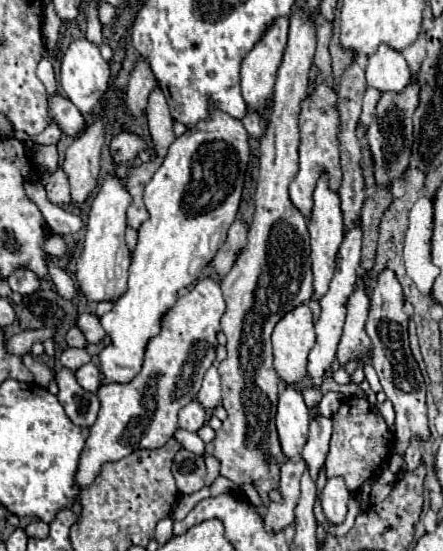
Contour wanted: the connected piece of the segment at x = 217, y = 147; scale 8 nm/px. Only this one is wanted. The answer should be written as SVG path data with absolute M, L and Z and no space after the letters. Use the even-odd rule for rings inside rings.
M212 100L208 106L208 118L188 128L168 148L162 166L146 184L144 204L148 208L150 218L138 228L138 244L132 252L128 292L116 300L114 308L108 314L100 318L104 330L112 338L112 344L100 352L100 364L104 372L102 382L130 382L134 378L134 374L142 366L144 346L148 344L148 338L156 336L160 330L158 326L160 314L164 314L164 310L174 306L178 298L176 292L184 286L190 286L198 278L198 274L210 264L210 260L216 256L218 248L226 242L226 232L238 212L248 160L250 160L250 148L248 148L246 128L238 118L222 112Z

